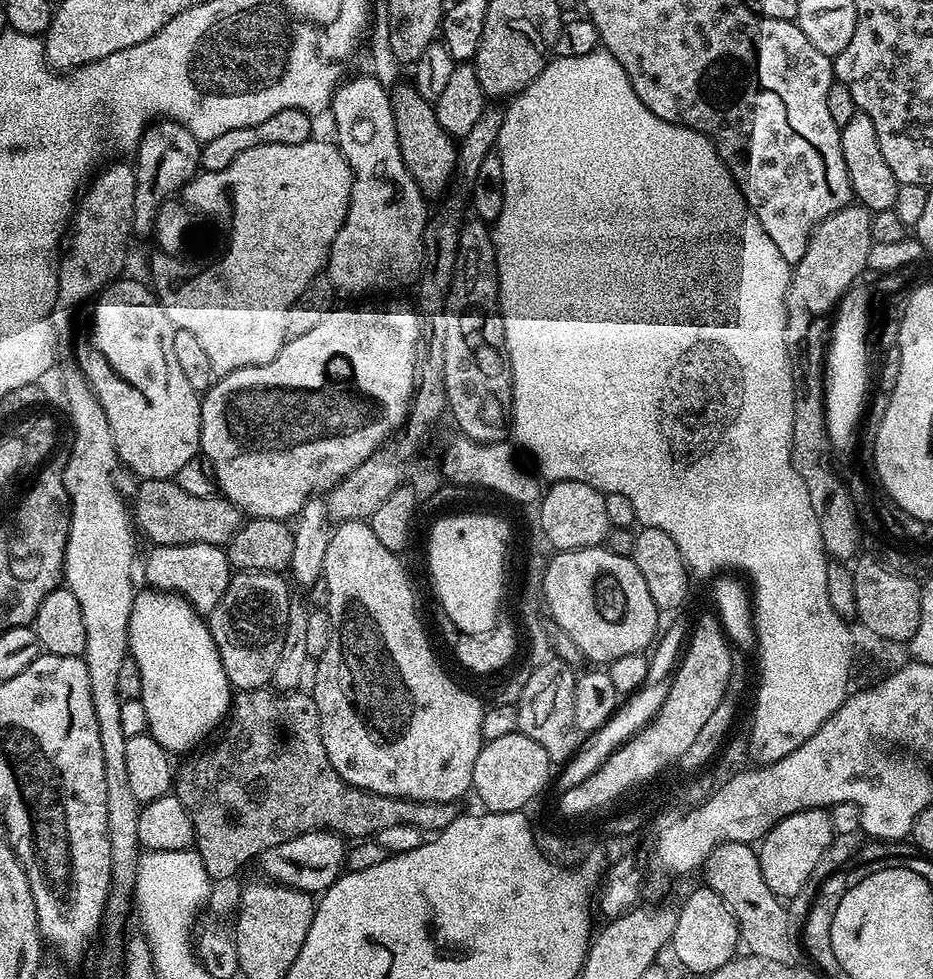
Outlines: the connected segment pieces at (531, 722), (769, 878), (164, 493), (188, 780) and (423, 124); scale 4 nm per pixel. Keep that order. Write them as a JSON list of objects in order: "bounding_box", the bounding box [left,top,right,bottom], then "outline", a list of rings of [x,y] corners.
[{"bounding_box":[518,658,582,766],"outline":[[[557,658],[535,670],[522,690],[518,710],[518,730],[526,738],[534,738],[552,759],[553,765],[563,766],[571,760],[582,743],[582,733],[574,722],[574,686],[577,673],[573,665]]]},{"bounding_box":[758,808,833,898],"outline":[[[807,808],[790,814],[766,833],[763,840],[759,841],[758,853],[762,877],[774,895],[787,898],[802,890],[802,885],[806,878],[810,878],[818,858],[824,853],[826,846],[830,846],[833,835],[832,817],[822,808]]]},{"bounding_box":[134,480,242,545],"outline":[[[144,480],[136,492],[136,508],[134,504],[134,524],[153,541],[153,545],[161,544],[218,544],[227,545],[242,523],[242,513],[223,496],[207,496],[194,498],[194,494],[186,494],[172,480]]]},{"bounding_box":[174,686,462,882],"outline":[[[265,686],[262,688],[255,688],[254,690],[250,690],[249,692],[237,691],[232,701],[232,707],[226,717],[226,723],[223,725],[222,731],[219,733],[219,736],[220,741],[218,741],[217,744],[213,746],[213,748],[205,747],[203,751],[201,751],[199,754],[196,754],[201,754],[201,756],[193,755],[191,758],[188,758],[193,758],[193,760],[186,761],[185,764],[181,766],[181,768],[179,765],[179,767],[177,767],[174,772],[174,795],[176,795],[178,799],[180,799],[180,801],[182,802],[182,806],[186,806],[186,810],[190,814],[190,822],[194,822],[194,838],[196,839],[194,850],[202,858],[202,866],[206,866],[206,874],[208,875],[208,877],[216,882],[219,882],[219,880],[230,879],[231,876],[234,875],[235,872],[243,866],[243,864],[248,864],[251,862],[251,860],[253,863],[253,861],[259,858],[259,856],[261,856],[268,847],[278,846],[279,843],[284,843],[288,839],[296,838],[298,837],[298,835],[306,834],[310,831],[335,832],[337,835],[343,838],[349,838],[349,836],[356,836],[352,838],[375,838],[377,834],[379,834],[382,830],[387,830],[387,828],[389,828],[390,826],[414,826],[416,829],[418,829],[418,831],[423,832],[425,834],[435,834],[437,832],[441,832],[442,830],[446,830],[446,826],[450,826],[450,822],[454,822],[454,818],[458,818],[462,815],[462,808],[459,808],[461,805],[454,800],[451,800],[450,802],[422,802],[421,800],[407,800],[406,798],[398,798],[397,796],[387,796],[386,794],[374,794],[370,790],[362,790],[358,786],[350,786],[350,782],[346,782],[345,780],[343,780],[343,778],[338,774],[338,770],[334,770],[334,766],[330,766],[330,758],[326,754],[326,746],[322,742],[322,730],[320,729],[320,715],[318,714],[318,706],[316,705],[316,700],[313,698],[313,696],[311,696],[307,691],[304,690],[297,690],[294,692],[277,692],[273,690],[271,687]]]},{"bounding_box":[390,83,457,194],"outline":[[[411,83],[400,84],[390,92],[394,126],[398,130],[398,146],[410,174],[425,194],[440,192],[449,187],[456,170],[457,141],[442,126],[438,126],[433,101],[422,98]]]}]

